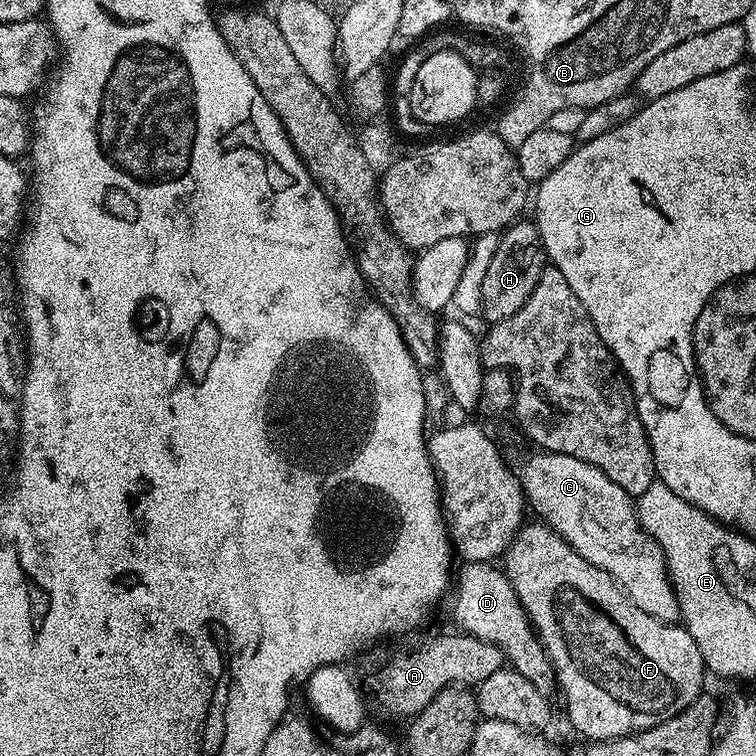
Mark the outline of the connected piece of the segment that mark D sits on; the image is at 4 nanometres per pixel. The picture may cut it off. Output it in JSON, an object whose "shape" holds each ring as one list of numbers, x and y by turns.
{"shape":[[492,562,465,563,463,567,455,577,451,593,452,616,460,623,459,631,496,644,504,652,505,661,522,678,527,678,544,696,551,697,558,688,556,671,507,576]]}

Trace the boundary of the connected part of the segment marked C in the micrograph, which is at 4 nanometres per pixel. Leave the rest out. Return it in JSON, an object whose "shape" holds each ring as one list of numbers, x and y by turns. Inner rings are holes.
{"shape":[[543,450,533,453,518,468,527,507,531,511,533,508,540,515,537,517,575,552,582,554,586,562,610,574,638,610,646,610,646,614,667,624,677,623,680,607,664,565,664,551,656,539,641,528,633,497,628,496,618,482,610,482,605,472,578,458,570,458,570,454]]}

